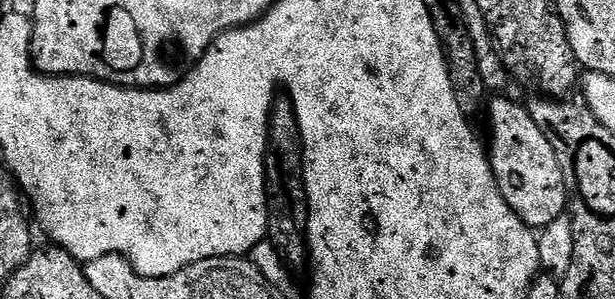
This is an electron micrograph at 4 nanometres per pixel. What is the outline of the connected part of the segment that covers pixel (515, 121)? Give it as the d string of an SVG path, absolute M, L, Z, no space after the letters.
M507 95L492 96L486 110L487 121L491 124L489 158L493 183L501 191L507 208L513 210L531 230L540 231L569 209L561 163L557 163L557 155L553 147L549 147L549 139L541 135L541 127L533 123L526 104L518 105L503 96Z

